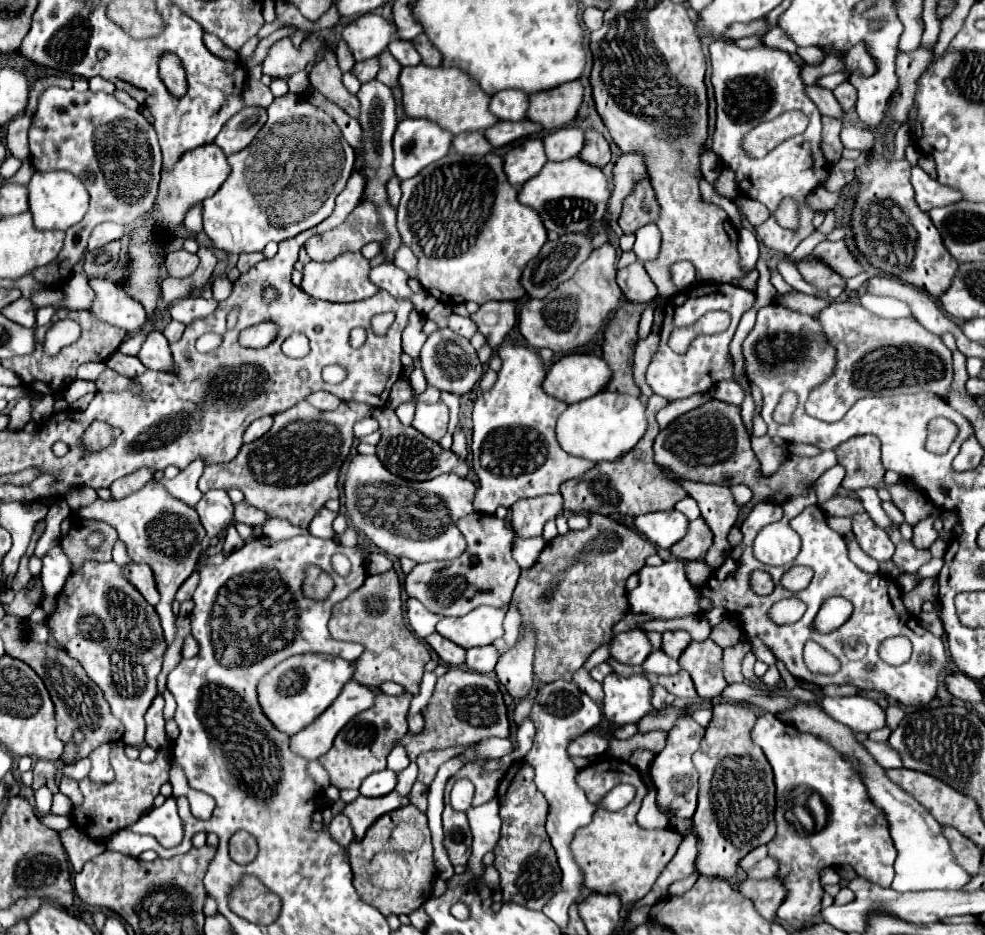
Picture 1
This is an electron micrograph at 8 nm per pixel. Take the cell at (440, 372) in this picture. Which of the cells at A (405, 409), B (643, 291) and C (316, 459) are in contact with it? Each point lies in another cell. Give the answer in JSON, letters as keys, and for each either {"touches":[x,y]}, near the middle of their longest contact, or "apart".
{"A":"apart","B":"apart","C":"apart"}

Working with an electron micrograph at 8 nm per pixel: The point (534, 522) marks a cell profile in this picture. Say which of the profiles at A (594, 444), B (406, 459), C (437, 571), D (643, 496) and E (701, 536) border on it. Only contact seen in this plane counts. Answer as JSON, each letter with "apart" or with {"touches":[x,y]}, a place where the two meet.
{"A":"apart","B":"apart","C":{"touches":[510,527]},"D":{"touches":[563,501]},"E":"apart"}

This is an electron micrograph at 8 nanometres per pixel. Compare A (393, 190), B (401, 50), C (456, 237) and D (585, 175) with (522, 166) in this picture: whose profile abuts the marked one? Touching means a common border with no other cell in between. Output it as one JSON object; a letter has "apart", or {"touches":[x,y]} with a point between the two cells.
{"A":"apart","B":"apart","C":{"touches":[507,176]},"D":{"touches":[534,176]}}

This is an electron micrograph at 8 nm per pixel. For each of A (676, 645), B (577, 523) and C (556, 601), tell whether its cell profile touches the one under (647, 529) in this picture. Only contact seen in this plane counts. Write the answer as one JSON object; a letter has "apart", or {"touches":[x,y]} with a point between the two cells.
{"A":"apart","B":"apart","C":{"touches":[645,537]}}

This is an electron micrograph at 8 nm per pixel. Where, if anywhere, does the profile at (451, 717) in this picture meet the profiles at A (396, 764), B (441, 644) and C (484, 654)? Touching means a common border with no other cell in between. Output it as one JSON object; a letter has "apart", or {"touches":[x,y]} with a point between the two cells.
{"A":{"touches":[405,751]},"B":{"touches":[456,666]},"C":{"touches":[477,671]}}

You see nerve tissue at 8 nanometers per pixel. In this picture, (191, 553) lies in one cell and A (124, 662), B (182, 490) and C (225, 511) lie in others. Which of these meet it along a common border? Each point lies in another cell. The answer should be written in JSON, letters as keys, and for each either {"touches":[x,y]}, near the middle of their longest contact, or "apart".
{"A":{"touches":[161,626]},"B":{"touches":[172,496]},"C":{"touches":[200,520]}}

